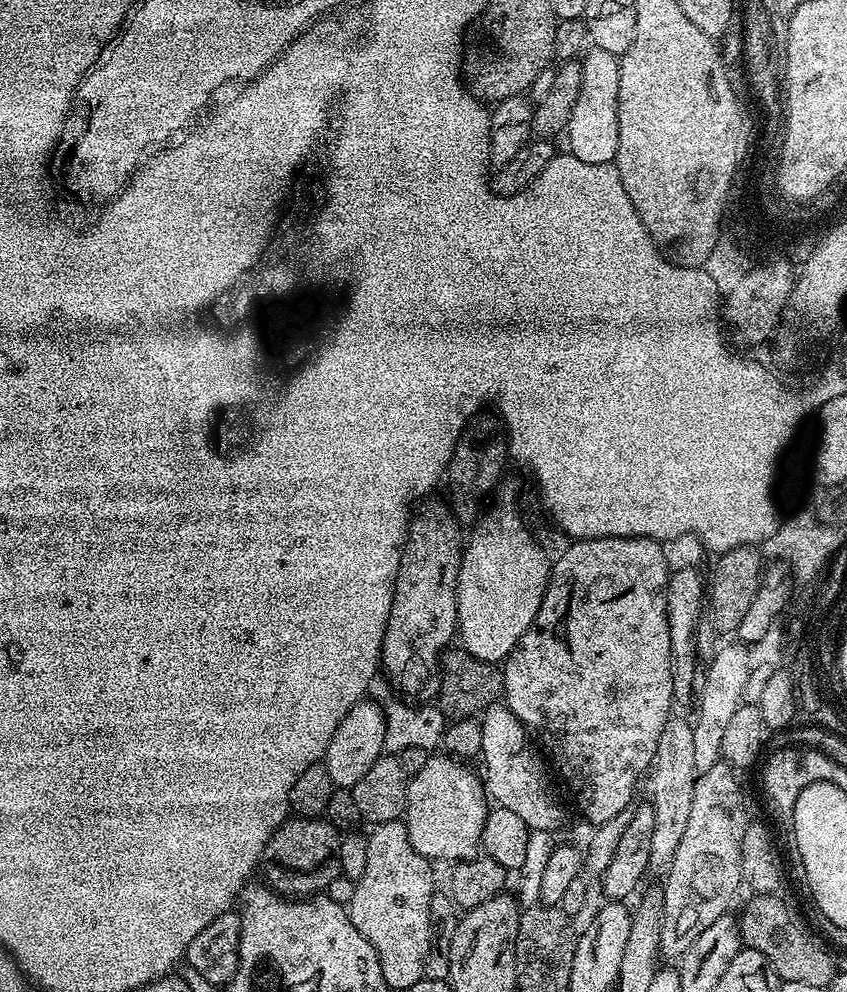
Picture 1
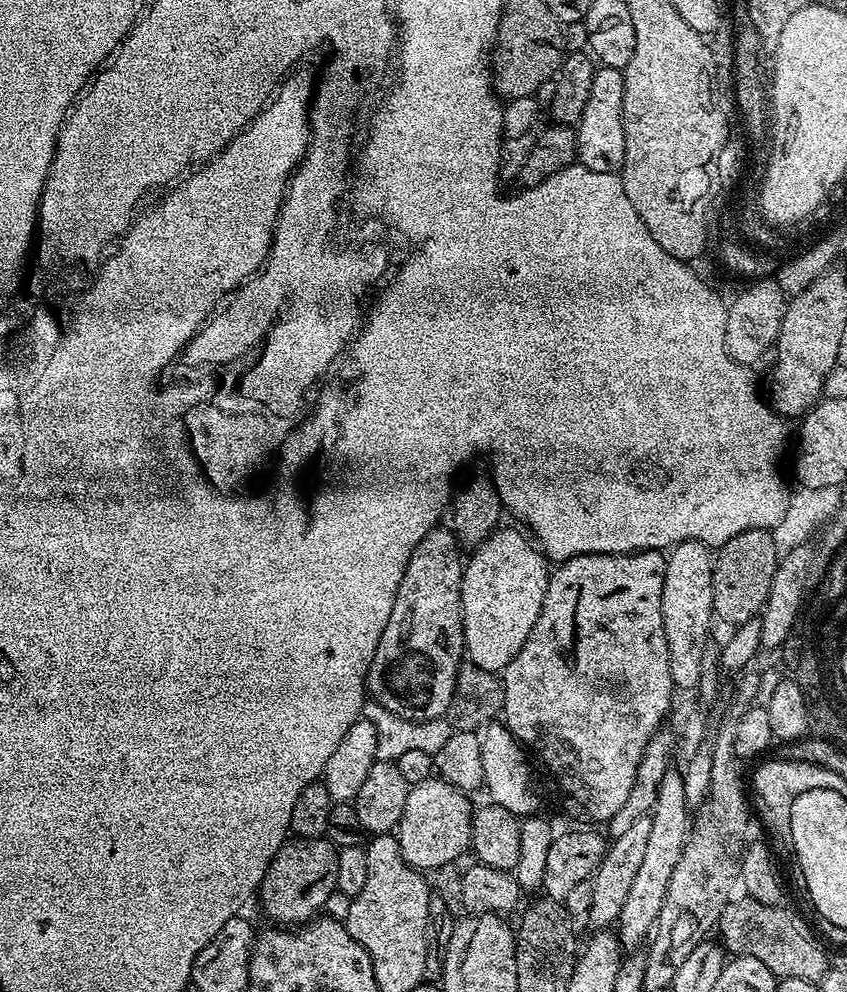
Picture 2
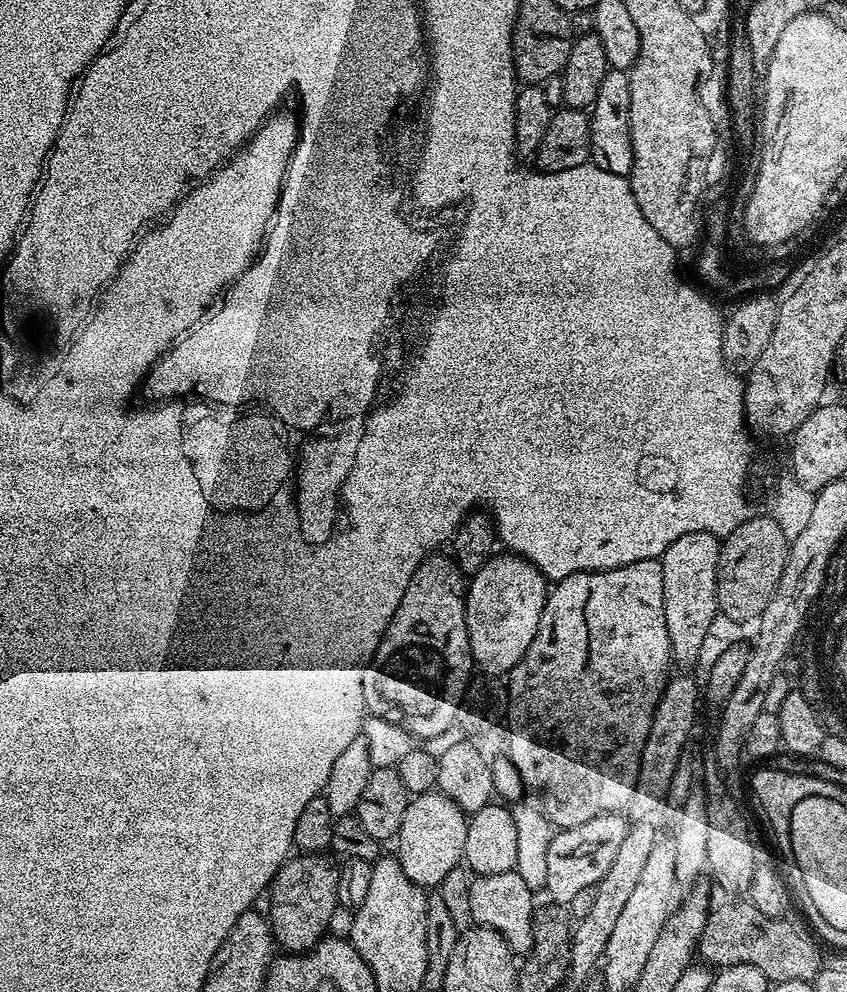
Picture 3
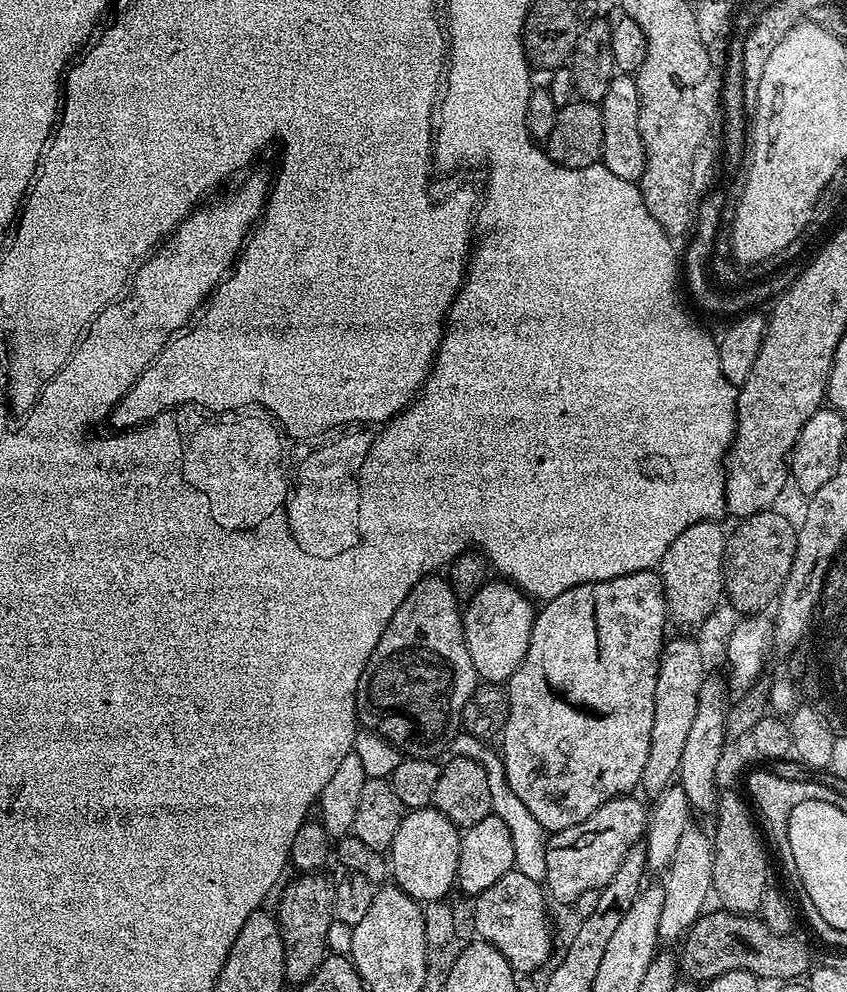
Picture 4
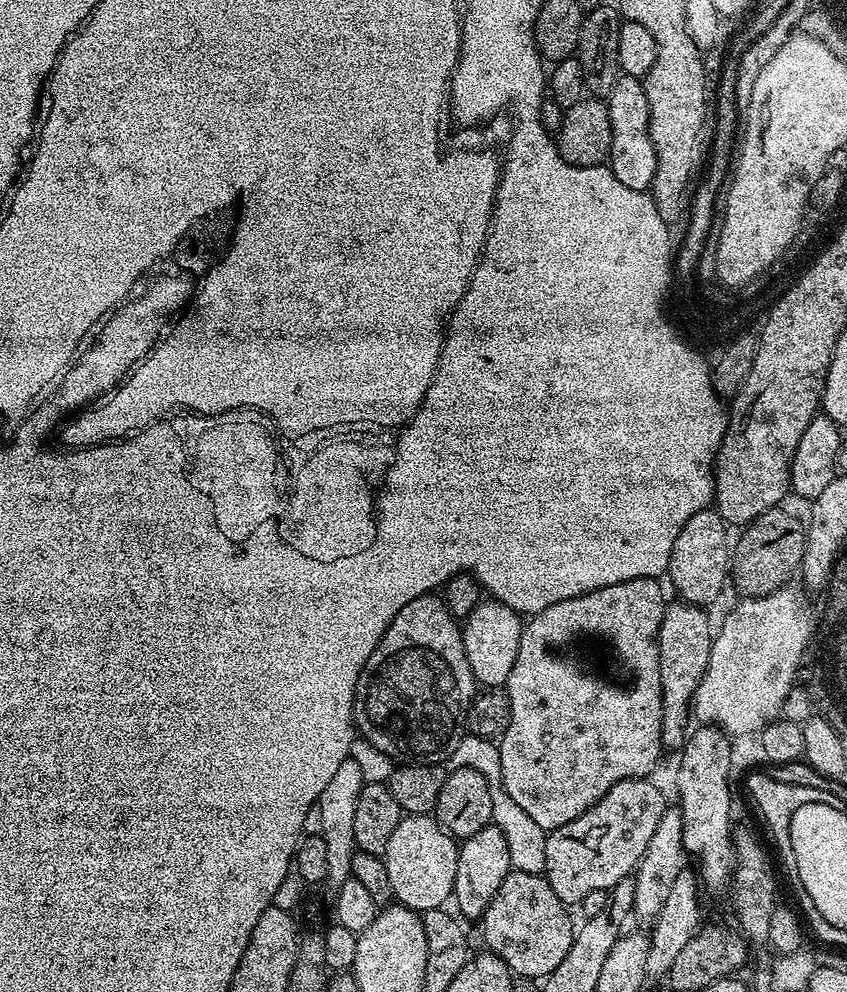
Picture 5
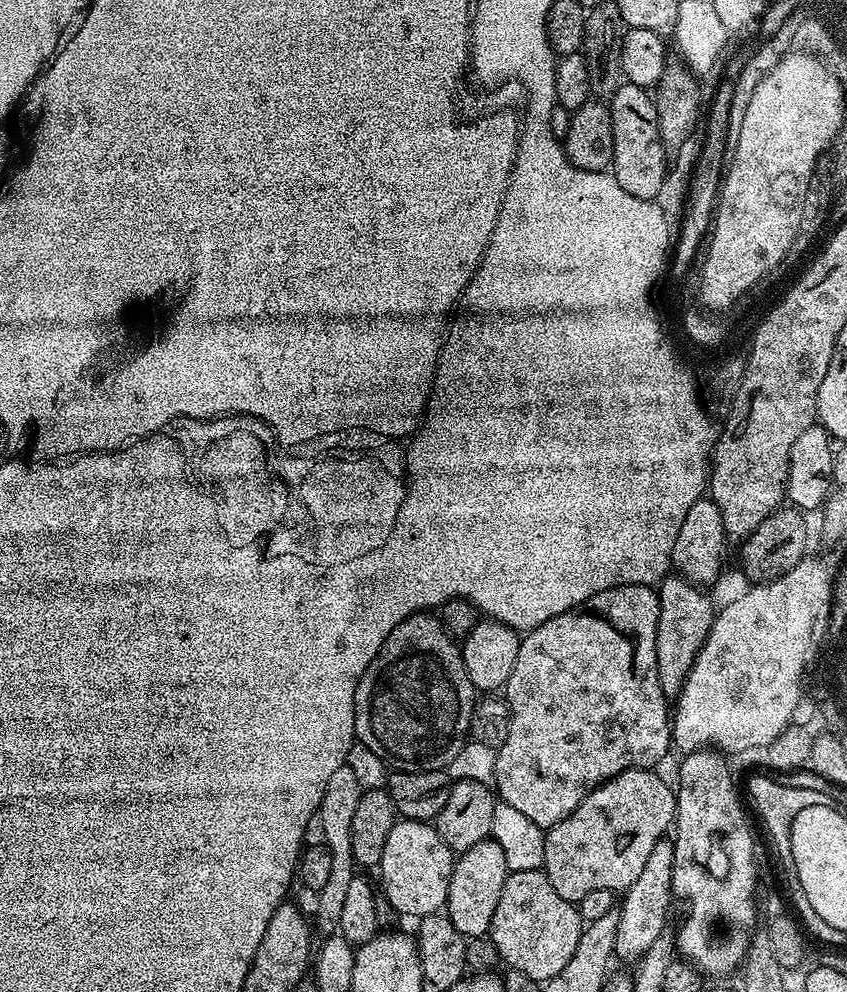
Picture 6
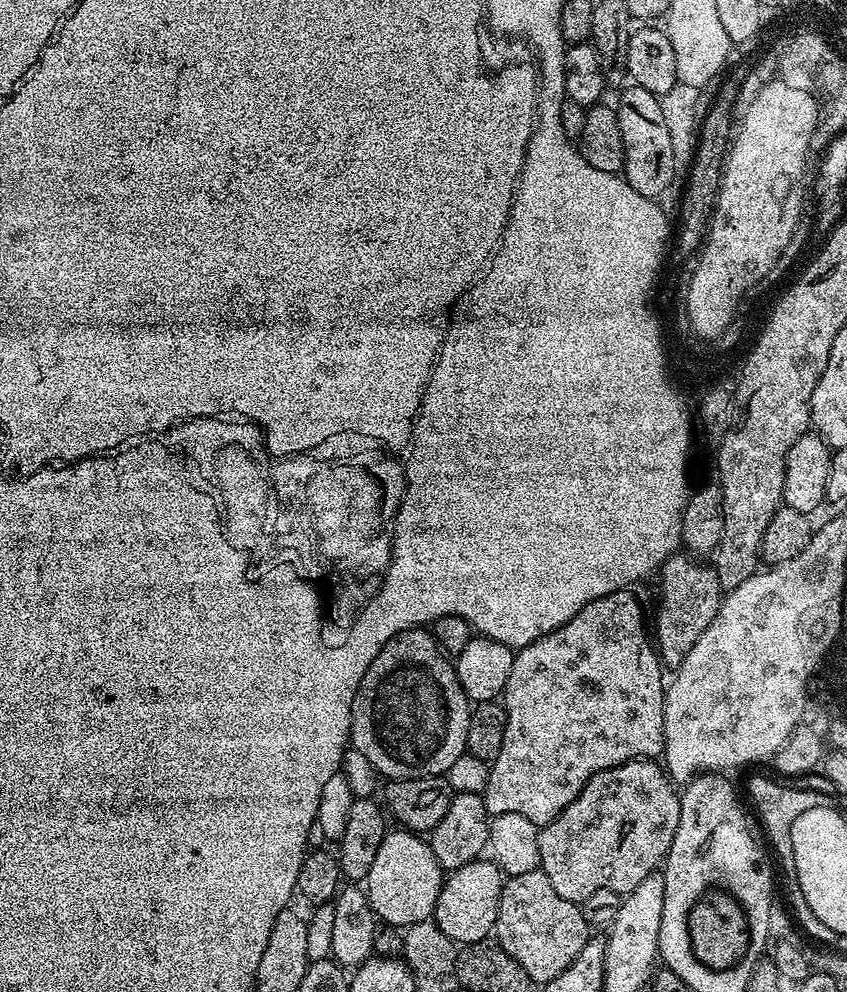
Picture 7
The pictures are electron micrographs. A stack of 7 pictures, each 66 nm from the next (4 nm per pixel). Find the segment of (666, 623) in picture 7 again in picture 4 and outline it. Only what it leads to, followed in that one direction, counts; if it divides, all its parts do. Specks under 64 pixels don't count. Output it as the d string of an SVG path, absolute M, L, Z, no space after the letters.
M669 639L665 643L655 682L654 726L650 726L650 750L646 754L646 766L642 770L639 782L639 787L644 788L645 794L651 798L658 797L666 790L668 784L677 779L682 762L682 750L686 746L686 737L690 735L690 726L694 726L705 675L695 639Z

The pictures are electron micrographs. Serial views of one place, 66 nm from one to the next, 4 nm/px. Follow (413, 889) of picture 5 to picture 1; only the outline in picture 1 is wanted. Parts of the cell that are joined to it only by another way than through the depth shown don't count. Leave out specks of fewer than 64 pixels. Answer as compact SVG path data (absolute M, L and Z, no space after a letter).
M430 754L426 762L407 777L402 823L410 850L433 865L443 866L453 860L468 859L483 845L490 801L479 763L450 754L436 755Z

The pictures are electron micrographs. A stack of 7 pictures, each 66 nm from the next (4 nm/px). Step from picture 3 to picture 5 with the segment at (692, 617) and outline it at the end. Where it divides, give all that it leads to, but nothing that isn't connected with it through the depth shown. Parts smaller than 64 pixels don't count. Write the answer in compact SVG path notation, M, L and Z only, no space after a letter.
M705 510L694 514L686 526L682 526L682 534L674 538L674 550L670 550L666 579L672 583L676 596L686 604L707 606L720 596L724 588L724 580L730 576L730 538L729 529L724 519L715 510Z

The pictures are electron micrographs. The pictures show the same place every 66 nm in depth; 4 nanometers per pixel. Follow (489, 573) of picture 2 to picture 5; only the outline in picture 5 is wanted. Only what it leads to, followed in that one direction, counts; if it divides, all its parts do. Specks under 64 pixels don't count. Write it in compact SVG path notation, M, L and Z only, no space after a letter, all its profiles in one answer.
M488 598L479 603L463 621L466 662L470 662L470 670L477 685L488 690L496 690L507 685L510 670L514 670L514 658L518 658L524 626L525 621L521 613L515 612L510 606L501 604L495 598Z

